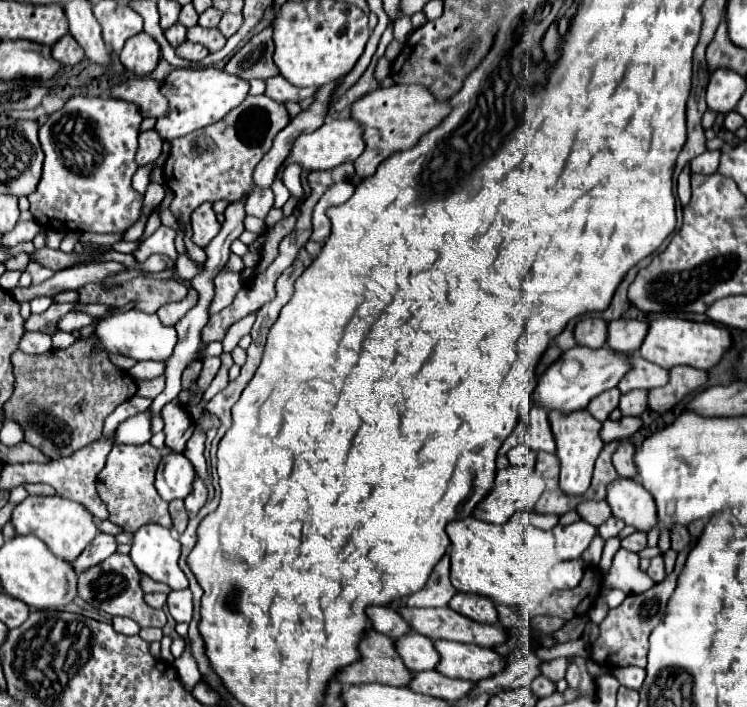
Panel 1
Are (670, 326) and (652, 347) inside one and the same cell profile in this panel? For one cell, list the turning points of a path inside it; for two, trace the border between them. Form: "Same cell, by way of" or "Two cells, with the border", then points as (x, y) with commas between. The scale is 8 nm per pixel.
Same cell, by way of (659, 334)

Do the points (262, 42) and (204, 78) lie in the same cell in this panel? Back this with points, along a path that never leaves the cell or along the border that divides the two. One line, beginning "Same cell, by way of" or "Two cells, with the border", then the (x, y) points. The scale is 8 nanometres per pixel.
Two cells, with the border (222, 67), (225, 70), (225, 73), (228, 73), (229, 75), (236, 75), (237, 77), (243, 78), (245, 81), (249, 82)

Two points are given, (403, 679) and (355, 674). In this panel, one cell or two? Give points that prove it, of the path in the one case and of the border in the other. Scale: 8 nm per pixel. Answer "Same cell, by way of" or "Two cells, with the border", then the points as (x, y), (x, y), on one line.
Same cell, by way of (379, 674)

